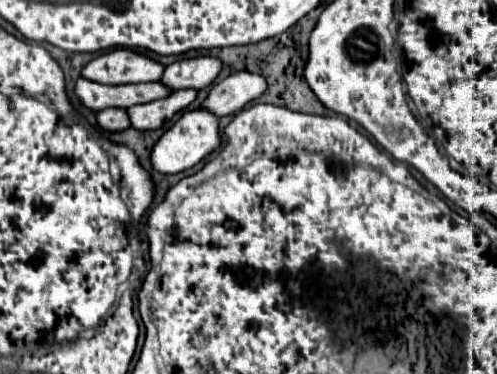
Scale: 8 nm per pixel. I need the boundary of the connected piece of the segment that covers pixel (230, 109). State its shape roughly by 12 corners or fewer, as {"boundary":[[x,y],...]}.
{"boundary":[[236,72],[220,80],[202,102],[216,116],[240,112],[260,98],[266,80]]}

